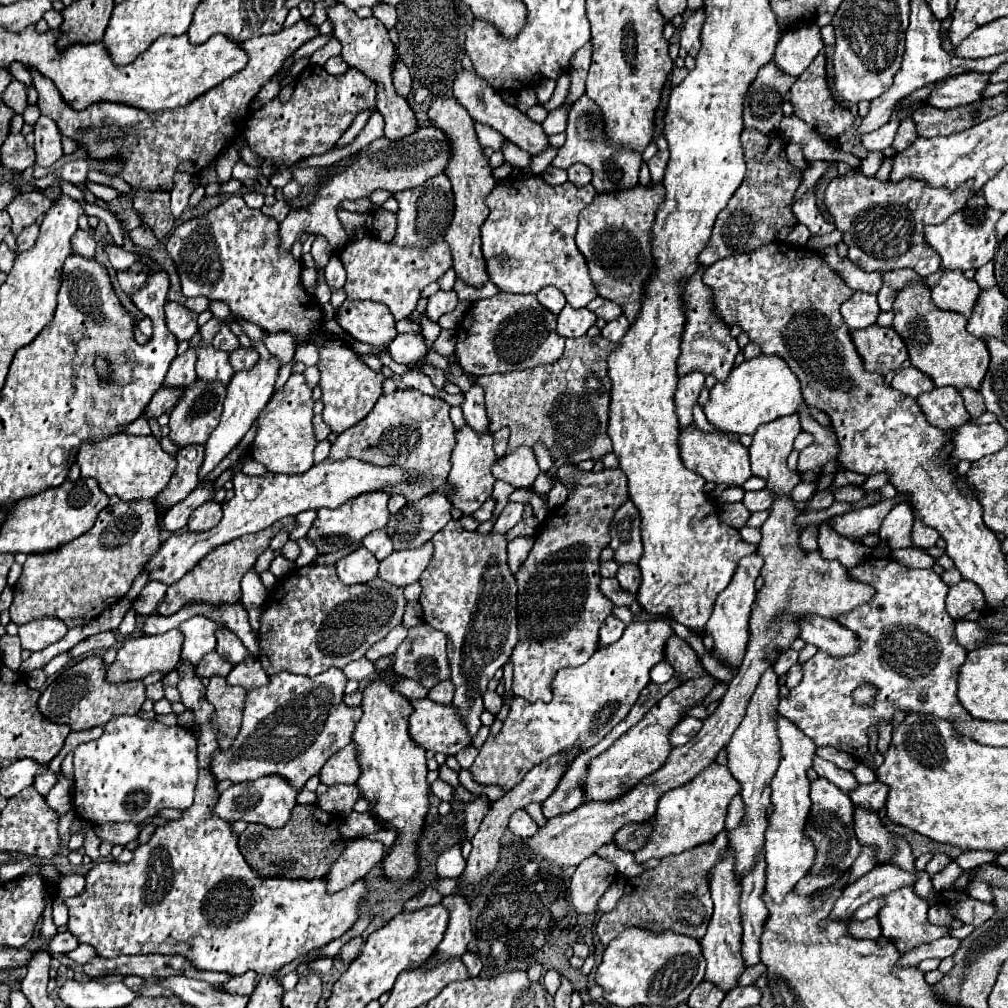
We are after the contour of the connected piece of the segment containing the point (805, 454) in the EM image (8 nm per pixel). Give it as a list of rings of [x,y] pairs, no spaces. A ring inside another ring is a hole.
[[[801,410],[799,414],[803,430],[813,434],[815,442],[801,450],[799,454],[799,472],[809,472],[815,468],[823,468],[827,462],[833,462],[839,458],[839,440],[833,430],[823,428],[819,422],[815,422],[807,410]]]

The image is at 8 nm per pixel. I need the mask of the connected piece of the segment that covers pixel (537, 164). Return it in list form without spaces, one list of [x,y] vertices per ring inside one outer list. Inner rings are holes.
[[[547,146],[547,150],[543,150],[543,152],[539,152],[539,156],[531,156],[531,166],[529,166],[529,170],[533,172],[533,174],[543,174],[549,166],[551,166],[551,162],[553,162],[553,156],[559,152],[559,148],[555,148],[555,146]]]

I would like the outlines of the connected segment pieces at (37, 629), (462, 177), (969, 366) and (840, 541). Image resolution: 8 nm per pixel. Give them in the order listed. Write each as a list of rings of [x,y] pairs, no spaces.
[[[43,616],[43,620],[35,620],[19,628],[19,638],[23,648],[35,652],[43,650],[49,644],[59,642],[67,634],[67,626],[61,620],[53,620],[53,616]]]
[[[435,96],[433,104],[429,108],[429,118],[437,128],[447,132],[447,136],[451,138],[451,146],[453,146],[453,156],[449,160],[445,174],[449,176],[449,180],[453,184],[455,216],[453,216],[451,226],[447,230],[445,242],[451,246],[453,268],[457,272],[457,278],[467,286],[481,288],[485,282],[489,282],[487,266],[485,266],[483,252],[481,252],[481,224],[485,222],[485,218],[489,214],[489,208],[485,204],[485,196],[495,186],[495,180],[491,176],[491,166],[489,166],[489,160],[481,152],[477,134],[473,130],[471,116],[455,98]]]
[[[923,280],[919,284],[907,284],[907,288],[897,292],[893,312],[893,328],[903,338],[911,364],[931,376],[935,386],[955,386],[961,390],[981,384],[991,360],[987,344],[967,332],[967,318],[963,314],[939,310],[931,300],[931,288]]]
[[[827,522],[819,528],[819,550],[823,558],[835,558],[847,568],[853,568],[871,554],[869,546],[837,534]]]

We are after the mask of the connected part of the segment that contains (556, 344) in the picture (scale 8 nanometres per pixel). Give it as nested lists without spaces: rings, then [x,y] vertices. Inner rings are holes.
[[[499,292],[493,298],[477,300],[457,326],[457,360],[467,374],[475,376],[553,364],[565,348],[565,338],[557,334],[555,322],[557,316],[547,312],[533,294]]]

